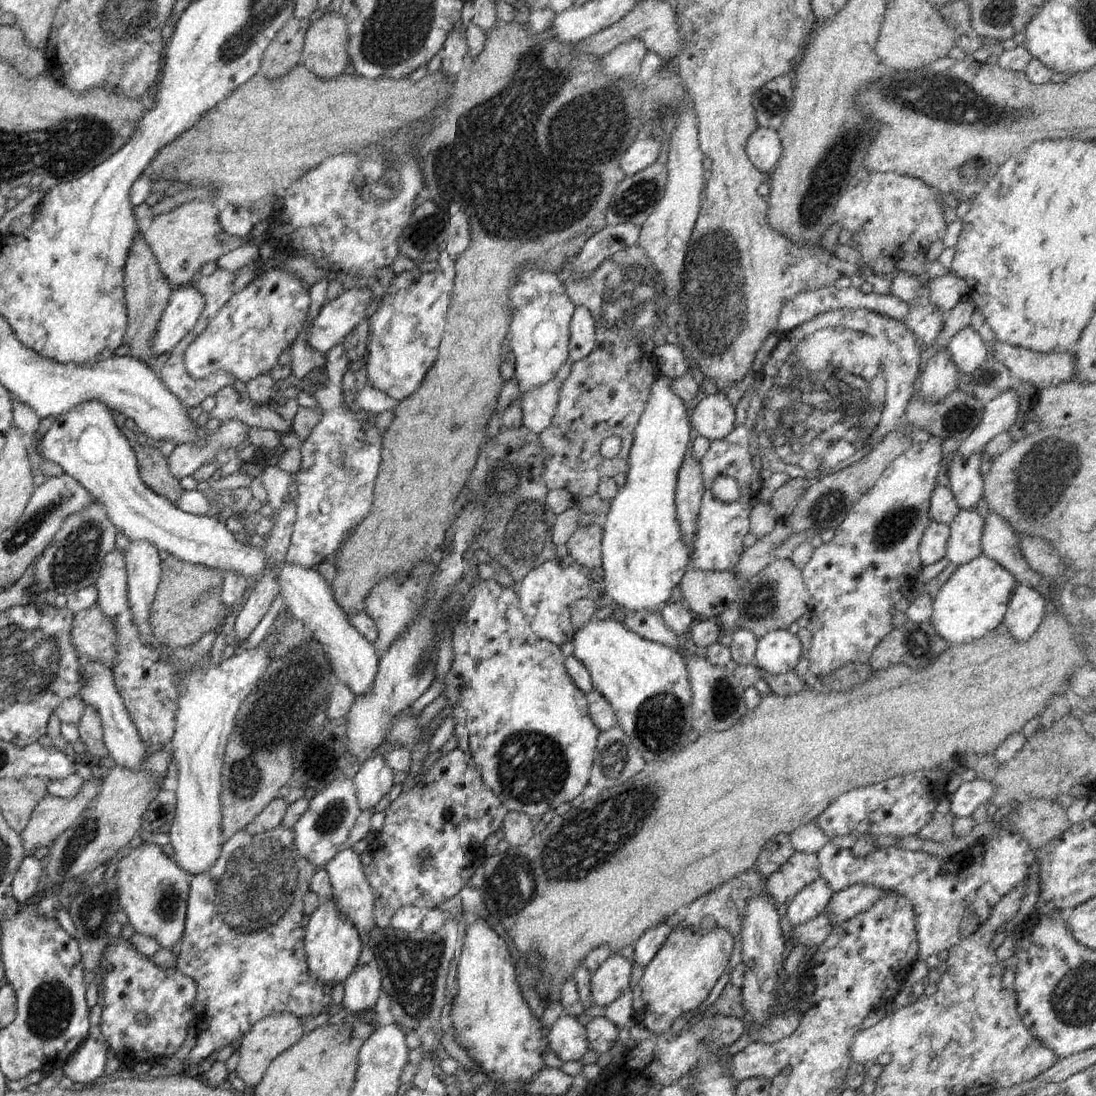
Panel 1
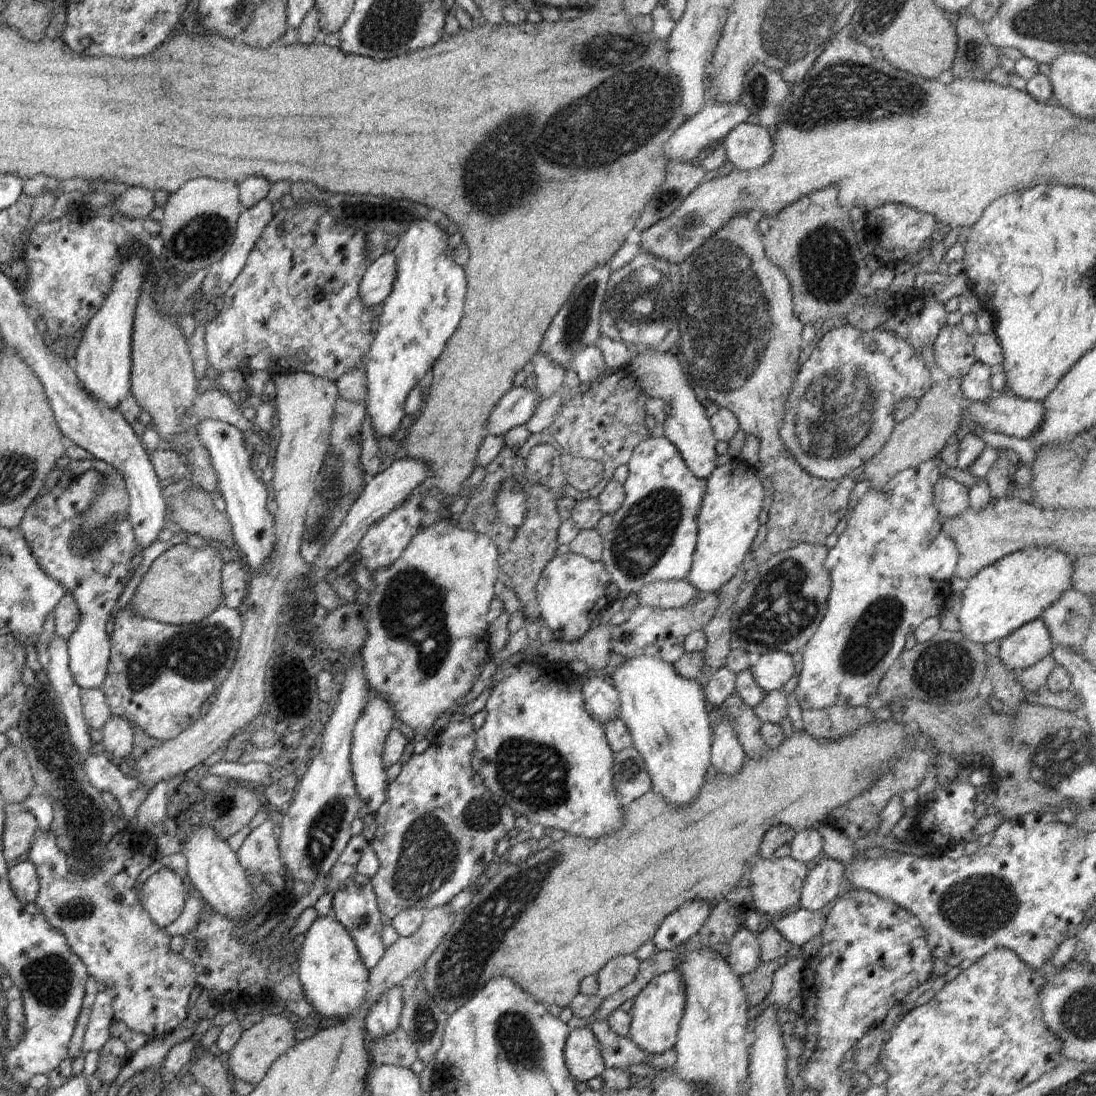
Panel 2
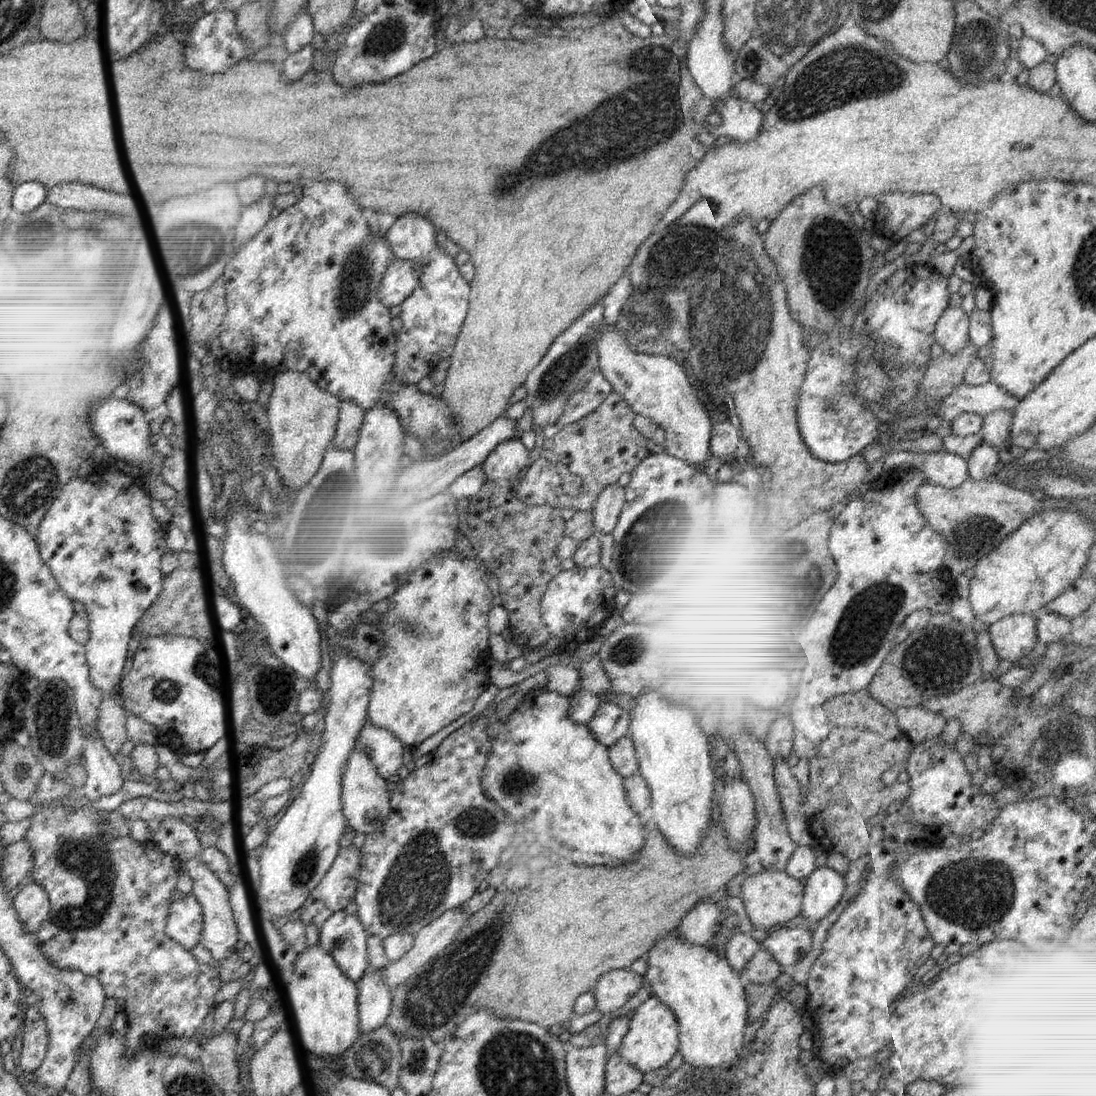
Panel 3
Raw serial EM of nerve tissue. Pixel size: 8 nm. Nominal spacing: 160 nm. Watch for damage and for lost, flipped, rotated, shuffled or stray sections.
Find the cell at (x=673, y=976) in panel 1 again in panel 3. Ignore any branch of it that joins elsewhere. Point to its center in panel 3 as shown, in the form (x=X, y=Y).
(x=653, y=1040)

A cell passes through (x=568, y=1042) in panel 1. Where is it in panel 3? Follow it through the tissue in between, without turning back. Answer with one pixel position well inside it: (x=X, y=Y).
(x=585, y=1066)

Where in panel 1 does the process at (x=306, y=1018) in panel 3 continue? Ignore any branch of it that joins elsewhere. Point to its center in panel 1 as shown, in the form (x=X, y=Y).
(x=333, y=945)

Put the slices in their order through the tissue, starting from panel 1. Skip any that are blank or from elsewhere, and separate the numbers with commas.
1, 2, 3

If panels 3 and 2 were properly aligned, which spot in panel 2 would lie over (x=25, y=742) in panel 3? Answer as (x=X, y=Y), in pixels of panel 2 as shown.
(x=11, y=729)

